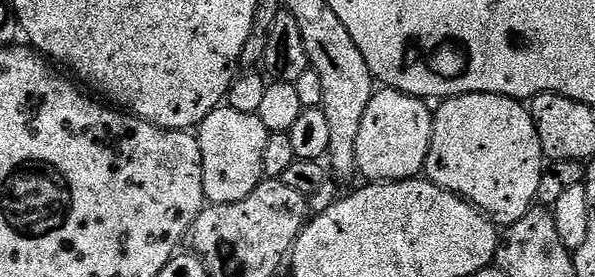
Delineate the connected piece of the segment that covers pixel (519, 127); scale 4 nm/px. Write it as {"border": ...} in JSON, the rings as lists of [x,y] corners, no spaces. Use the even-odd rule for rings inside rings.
{"border":[[[465,93],[459,97],[447,97],[439,105],[442,106],[433,110],[434,126],[424,170],[425,180],[462,197],[503,226],[524,219],[524,215],[535,208],[544,172],[540,135],[536,135],[536,123],[529,108],[515,97],[499,93]]]}

